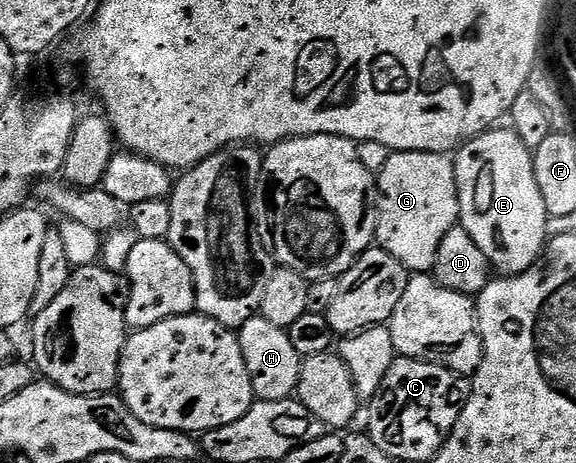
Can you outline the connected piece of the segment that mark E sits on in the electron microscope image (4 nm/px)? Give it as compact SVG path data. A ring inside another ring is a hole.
M496 126L462 145L454 162L455 181L459 191L459 224L469 230L469 238L481 246L481 251L485 253L485 258L489 258L496 273L516 276L532 268L543 255L549 239L549 217L545 210L545 198L541 198L541 186L537 186L532 149L527 148L510 127Z

